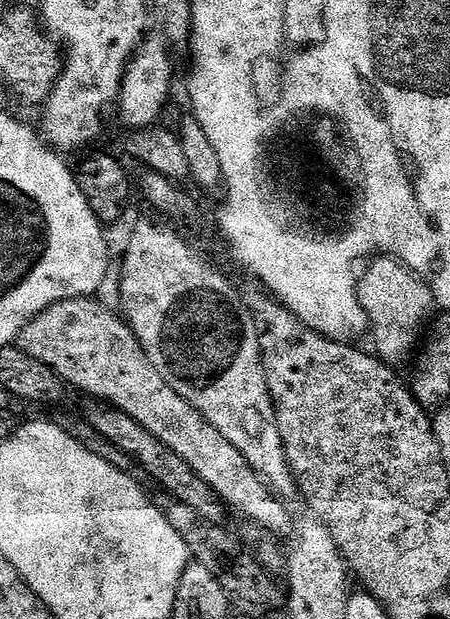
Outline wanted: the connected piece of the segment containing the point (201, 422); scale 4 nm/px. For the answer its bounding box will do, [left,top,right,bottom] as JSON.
[19,298,289,534]

